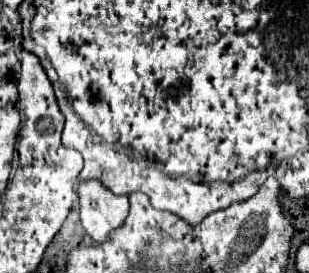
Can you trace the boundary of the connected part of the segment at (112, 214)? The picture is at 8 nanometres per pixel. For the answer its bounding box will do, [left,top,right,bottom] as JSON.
[79,179,129,241]

